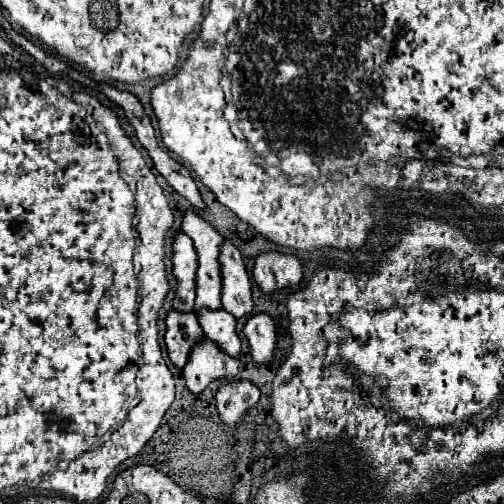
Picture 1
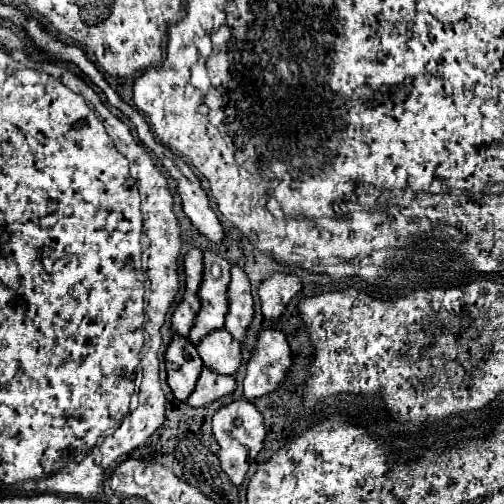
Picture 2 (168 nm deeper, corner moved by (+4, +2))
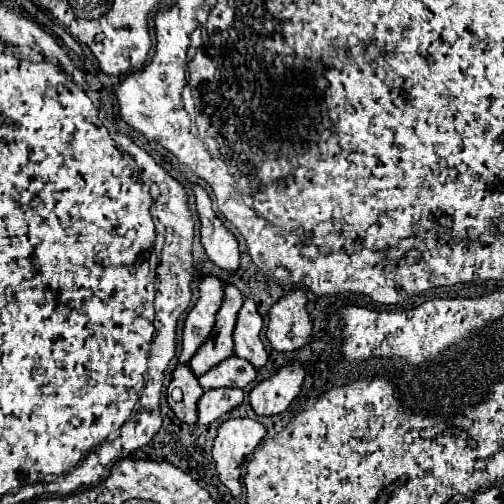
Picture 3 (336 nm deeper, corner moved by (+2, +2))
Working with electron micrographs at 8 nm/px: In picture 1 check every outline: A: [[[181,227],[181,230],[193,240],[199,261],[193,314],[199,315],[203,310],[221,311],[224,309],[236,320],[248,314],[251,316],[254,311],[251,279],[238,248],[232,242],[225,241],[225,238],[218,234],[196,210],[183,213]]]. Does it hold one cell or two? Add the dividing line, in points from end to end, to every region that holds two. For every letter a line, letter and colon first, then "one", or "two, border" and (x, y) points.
A: two, border (224, 240), (221, 243), (219, 257), (221, 276), (220, 301), (222, 308)

